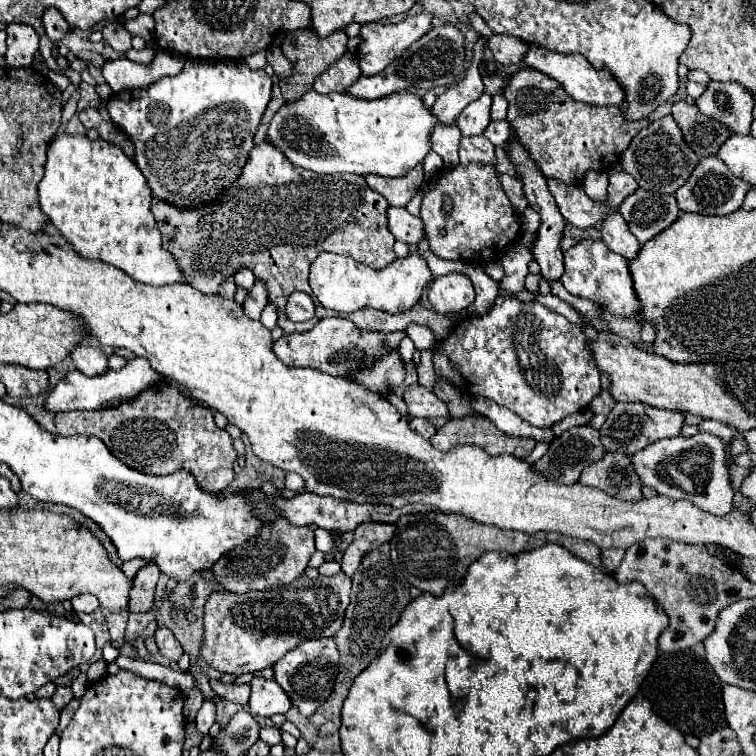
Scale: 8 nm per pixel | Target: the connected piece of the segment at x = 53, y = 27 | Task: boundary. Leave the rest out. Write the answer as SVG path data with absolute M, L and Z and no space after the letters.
M48 9L44 11L42 15L42 25L46 29L46 35L52 39L52 41L60 41L68 31L70 31L70 25L66 23L66 19L60 15L60 11L56 9Z

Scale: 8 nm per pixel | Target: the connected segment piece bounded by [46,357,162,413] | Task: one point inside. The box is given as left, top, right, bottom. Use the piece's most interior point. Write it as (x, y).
(76, 391)

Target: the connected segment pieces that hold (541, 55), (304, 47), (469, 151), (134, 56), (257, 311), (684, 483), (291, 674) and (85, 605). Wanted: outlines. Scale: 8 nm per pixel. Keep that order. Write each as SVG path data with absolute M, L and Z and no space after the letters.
M530 47L524 61L528 67L534 67L544 75L556 79L566 89L566 93L576 101L584 101L590 105L618 105L618 107L626 101L626 91L620 83L616 83L616 77L608 69L602 71L594 69L582 55L562 55L542 47Z
M298 29L298 31L290 31L286 35L286 39L282 41L282 51L284 55L294 63L296 67L296 75L290 81L280 81L282 95L286 101L296 101L300 99L300 95L304 95L304 91L308 93L314 84L314 81L322 71L326 71L328 65L336 63L344 51L346 51L346 43L348 43L348 35L346 31L336 31L328 37L320 37L314 29Z
M462 137L460 139L460 163L470 165L496 165L496 155L492 143L486 137Z
M146 45L142 51L130 49L128 53L124 53L124 57L130 61L136 61L136 63L150 63L154 59L154 49L150 45Z
M256 279L254 287L250 289L250 293L244 301L244 313L250 319L260 319L266 303L268 303L268 287L266 287L266 283L262 283L262 279Z
M702 431L694 437L678 435L672 439L660 439L632 455L632 463L642 485L654 487L660 495L692 501L696 507L718 517L732 509L734 489L730 485L728 453L716 435Z
M328 637L312 639L306 643L300 643L296 649L292 649L286 655L284 661L276 663L274 679L290 695L290 701L300 709L300 715L310 717L330 697L338 675L338 661L340 661L340 653L334 639L328 639Z
M78 595L72 599L72 607L76 613L92 613L98 609L98 599L94 595Z

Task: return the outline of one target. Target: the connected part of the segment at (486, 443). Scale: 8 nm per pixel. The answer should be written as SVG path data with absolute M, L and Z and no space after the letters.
M466 415L460 419L452 417L448 423L444 423L430 443L440 451L448 451L452 445L478 445L490 455L510 453L516 457L526 457L532 453L536 439L506 435L484 415Z

